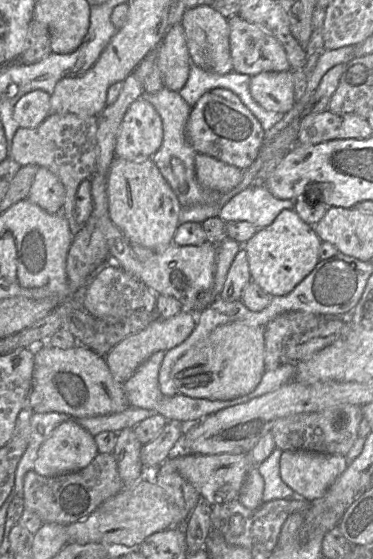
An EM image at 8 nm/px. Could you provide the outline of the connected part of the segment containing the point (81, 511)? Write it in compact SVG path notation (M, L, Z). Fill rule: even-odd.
M97 453L94 459L84 468L45 477L33 469L24 476L23 501L24 509L35 512L43 523L67 525L85 519L104 501L123 489L123 482L113 453Z

